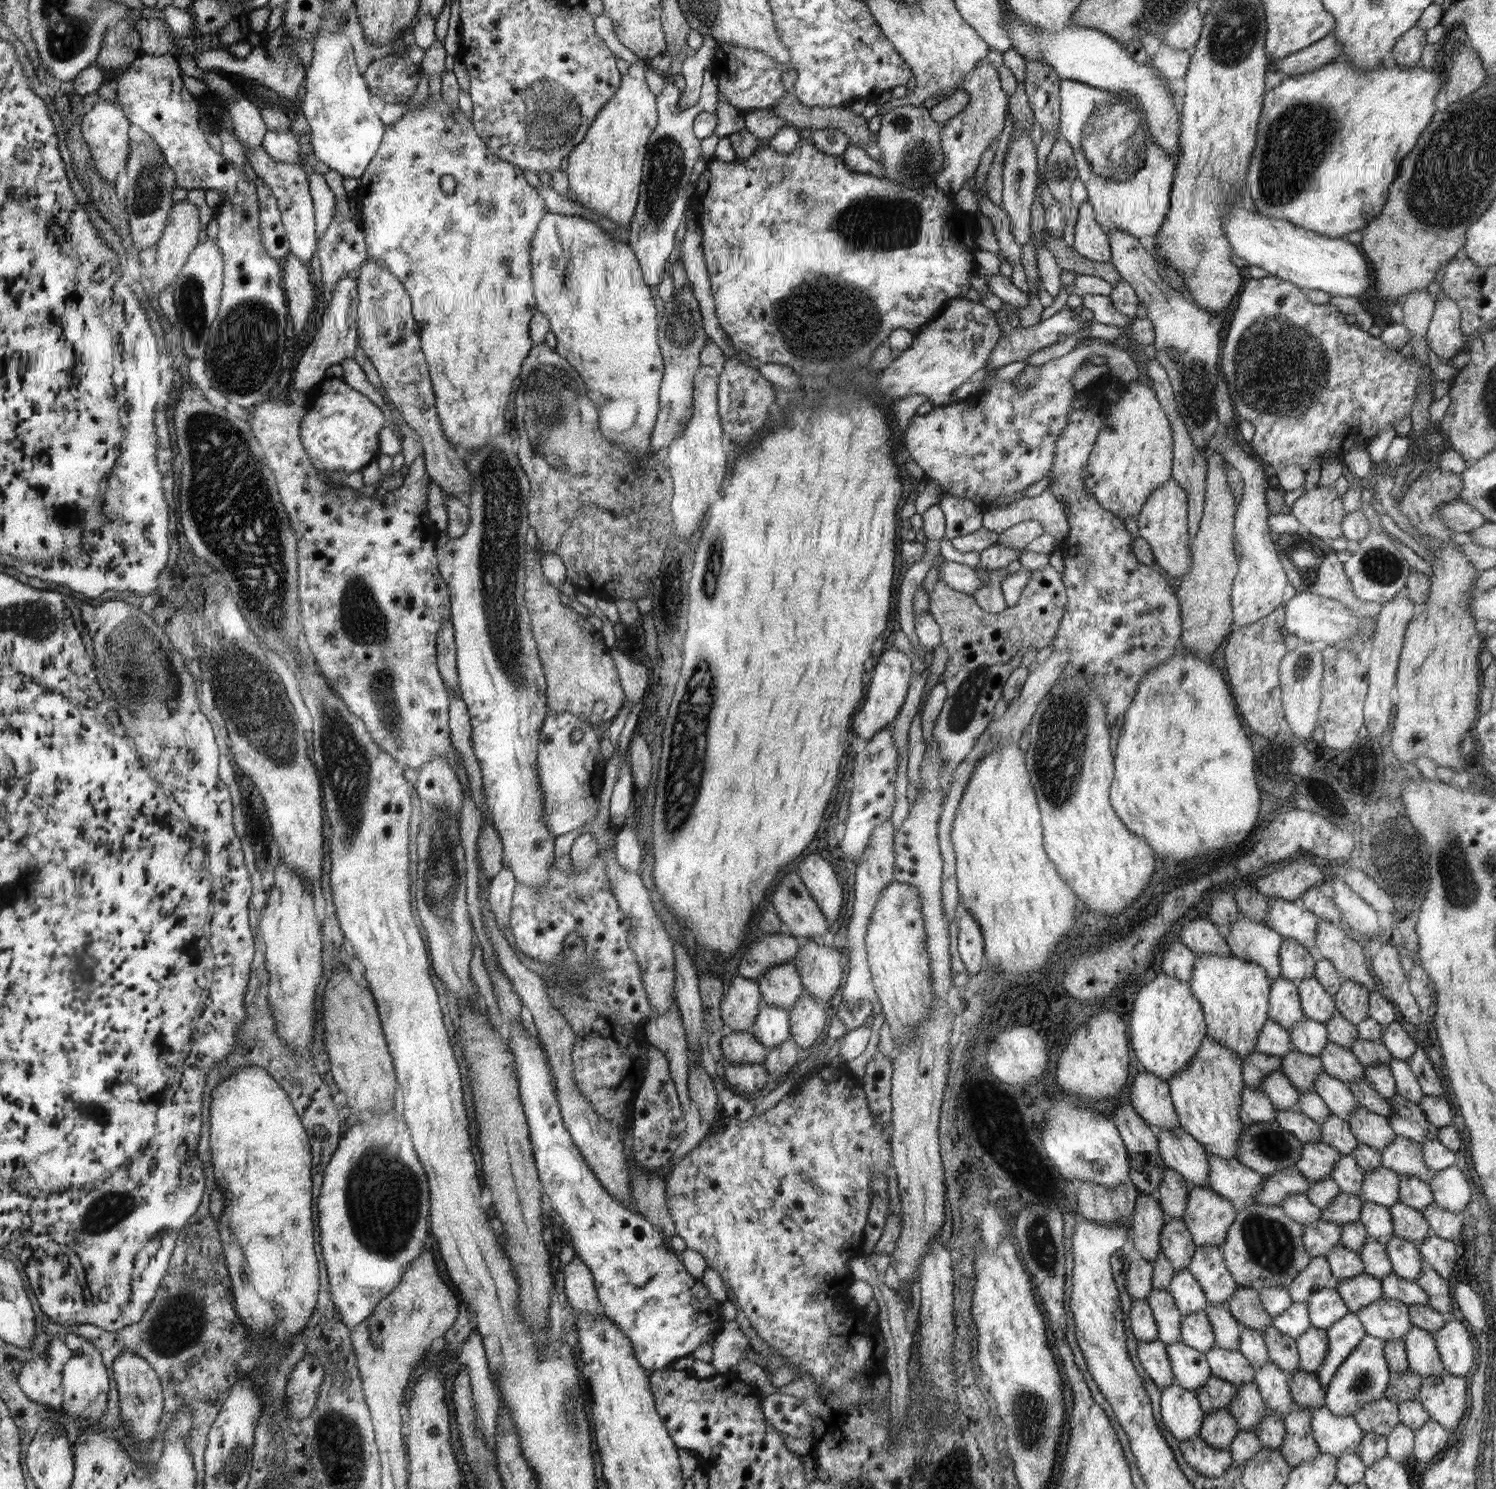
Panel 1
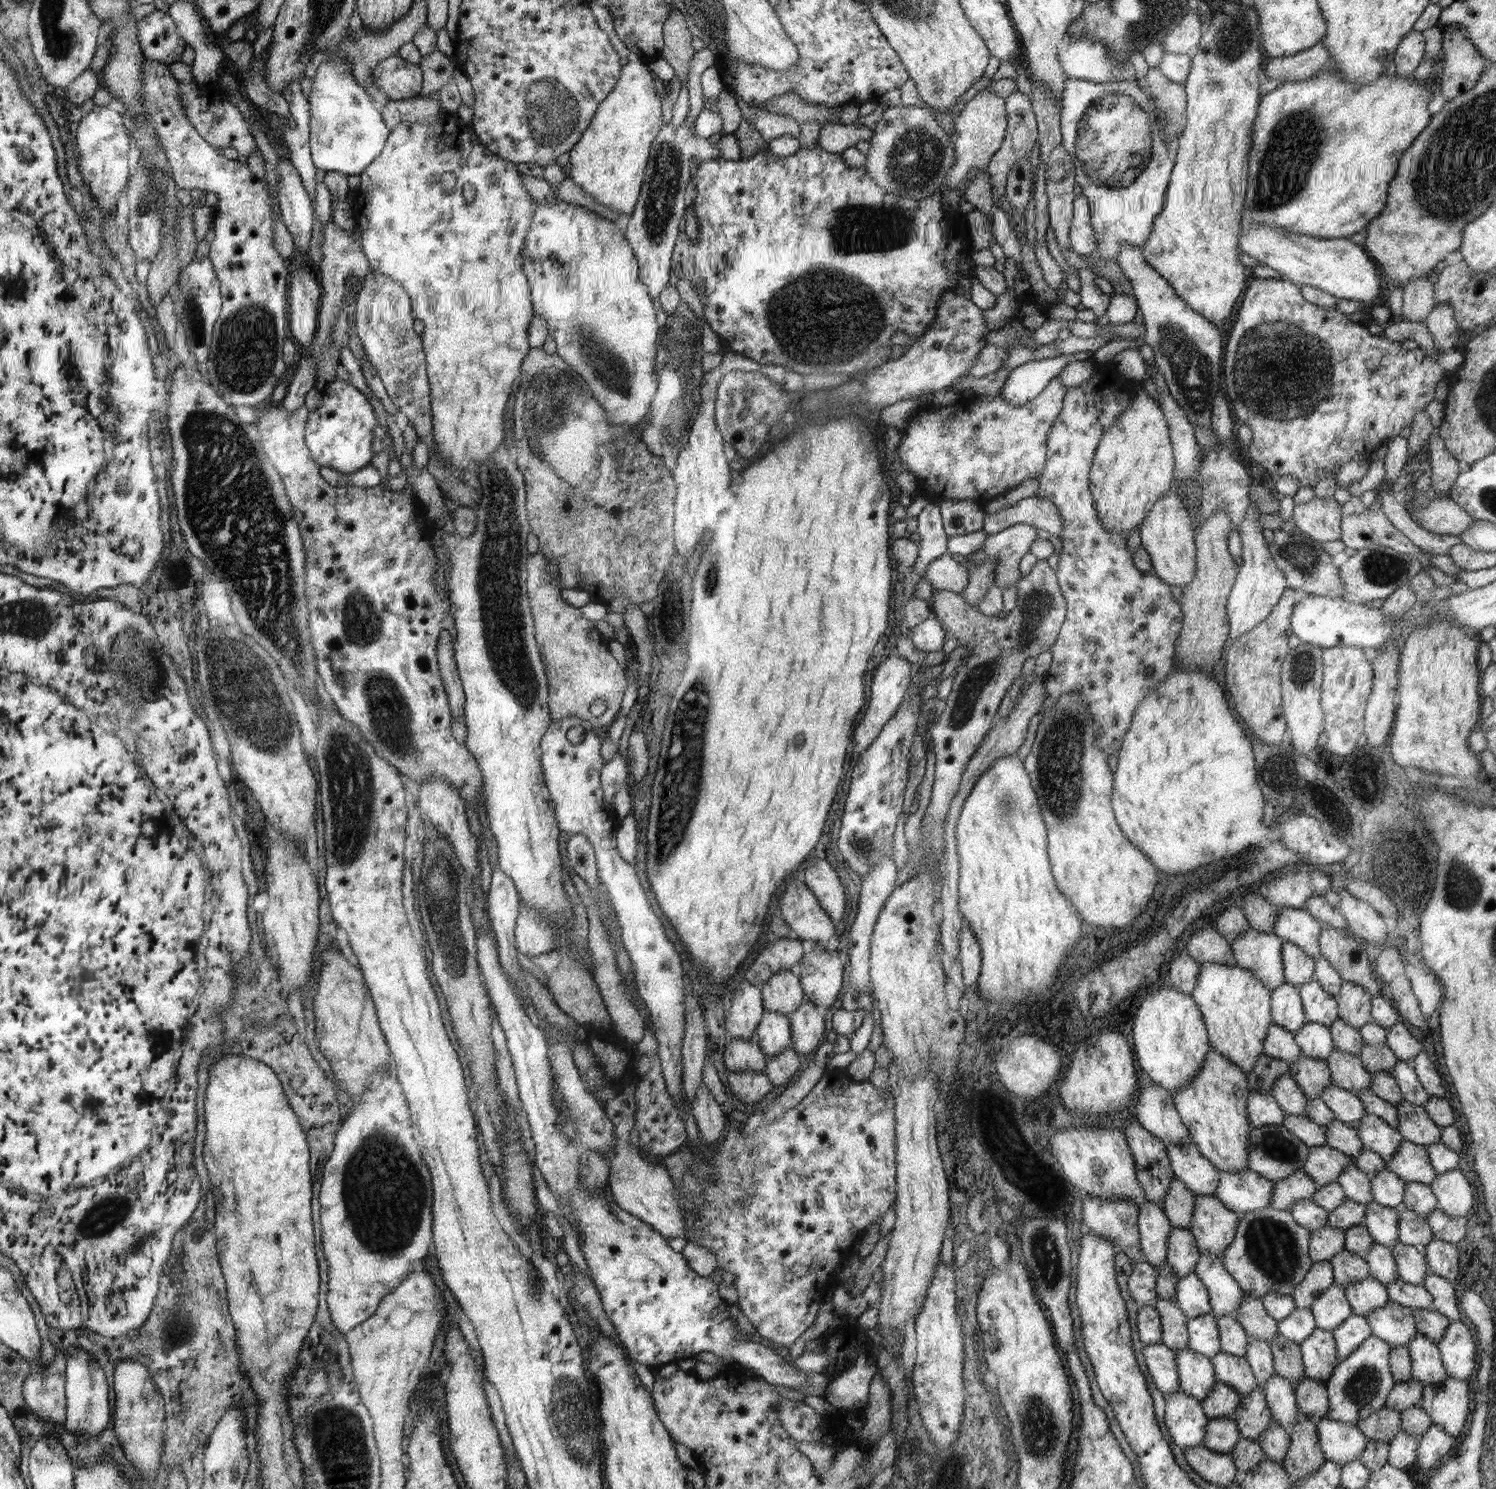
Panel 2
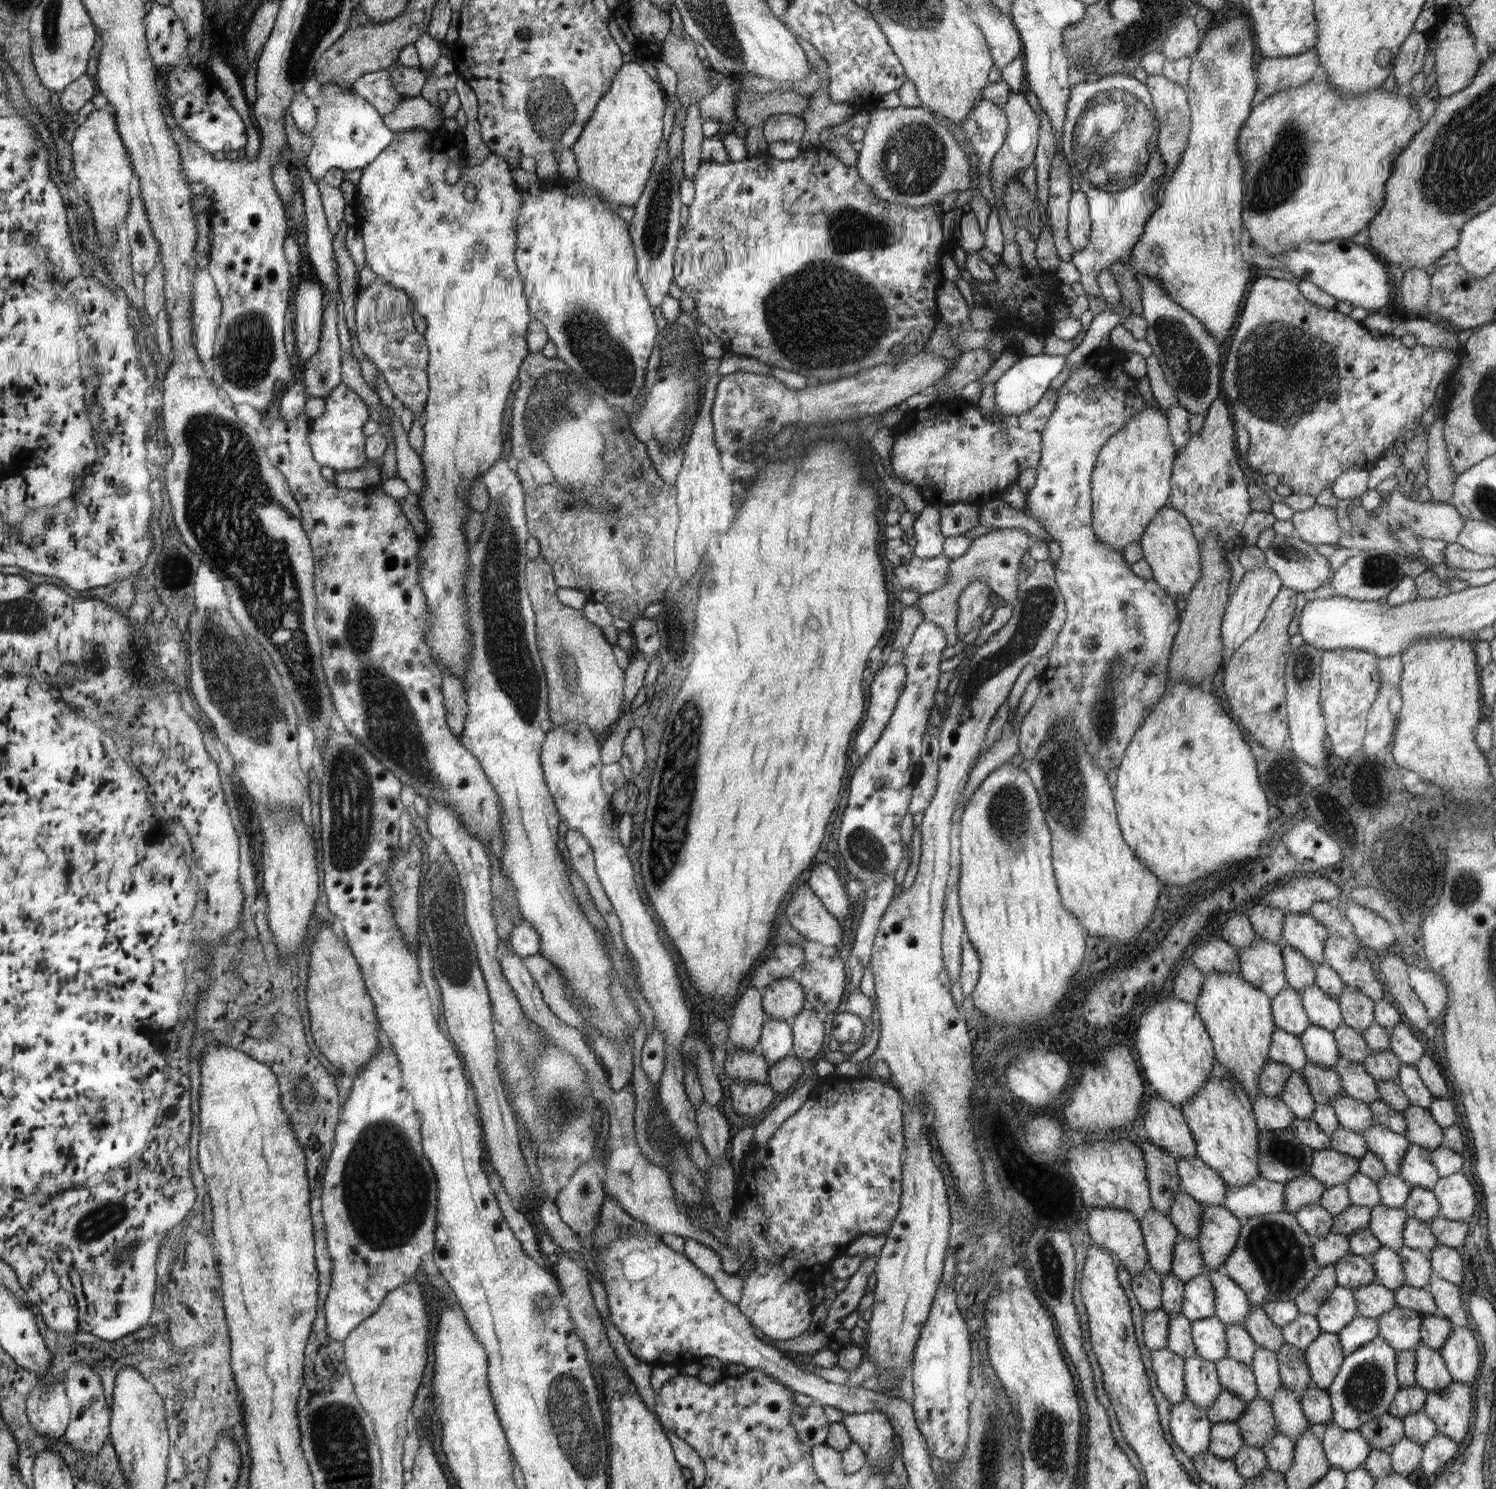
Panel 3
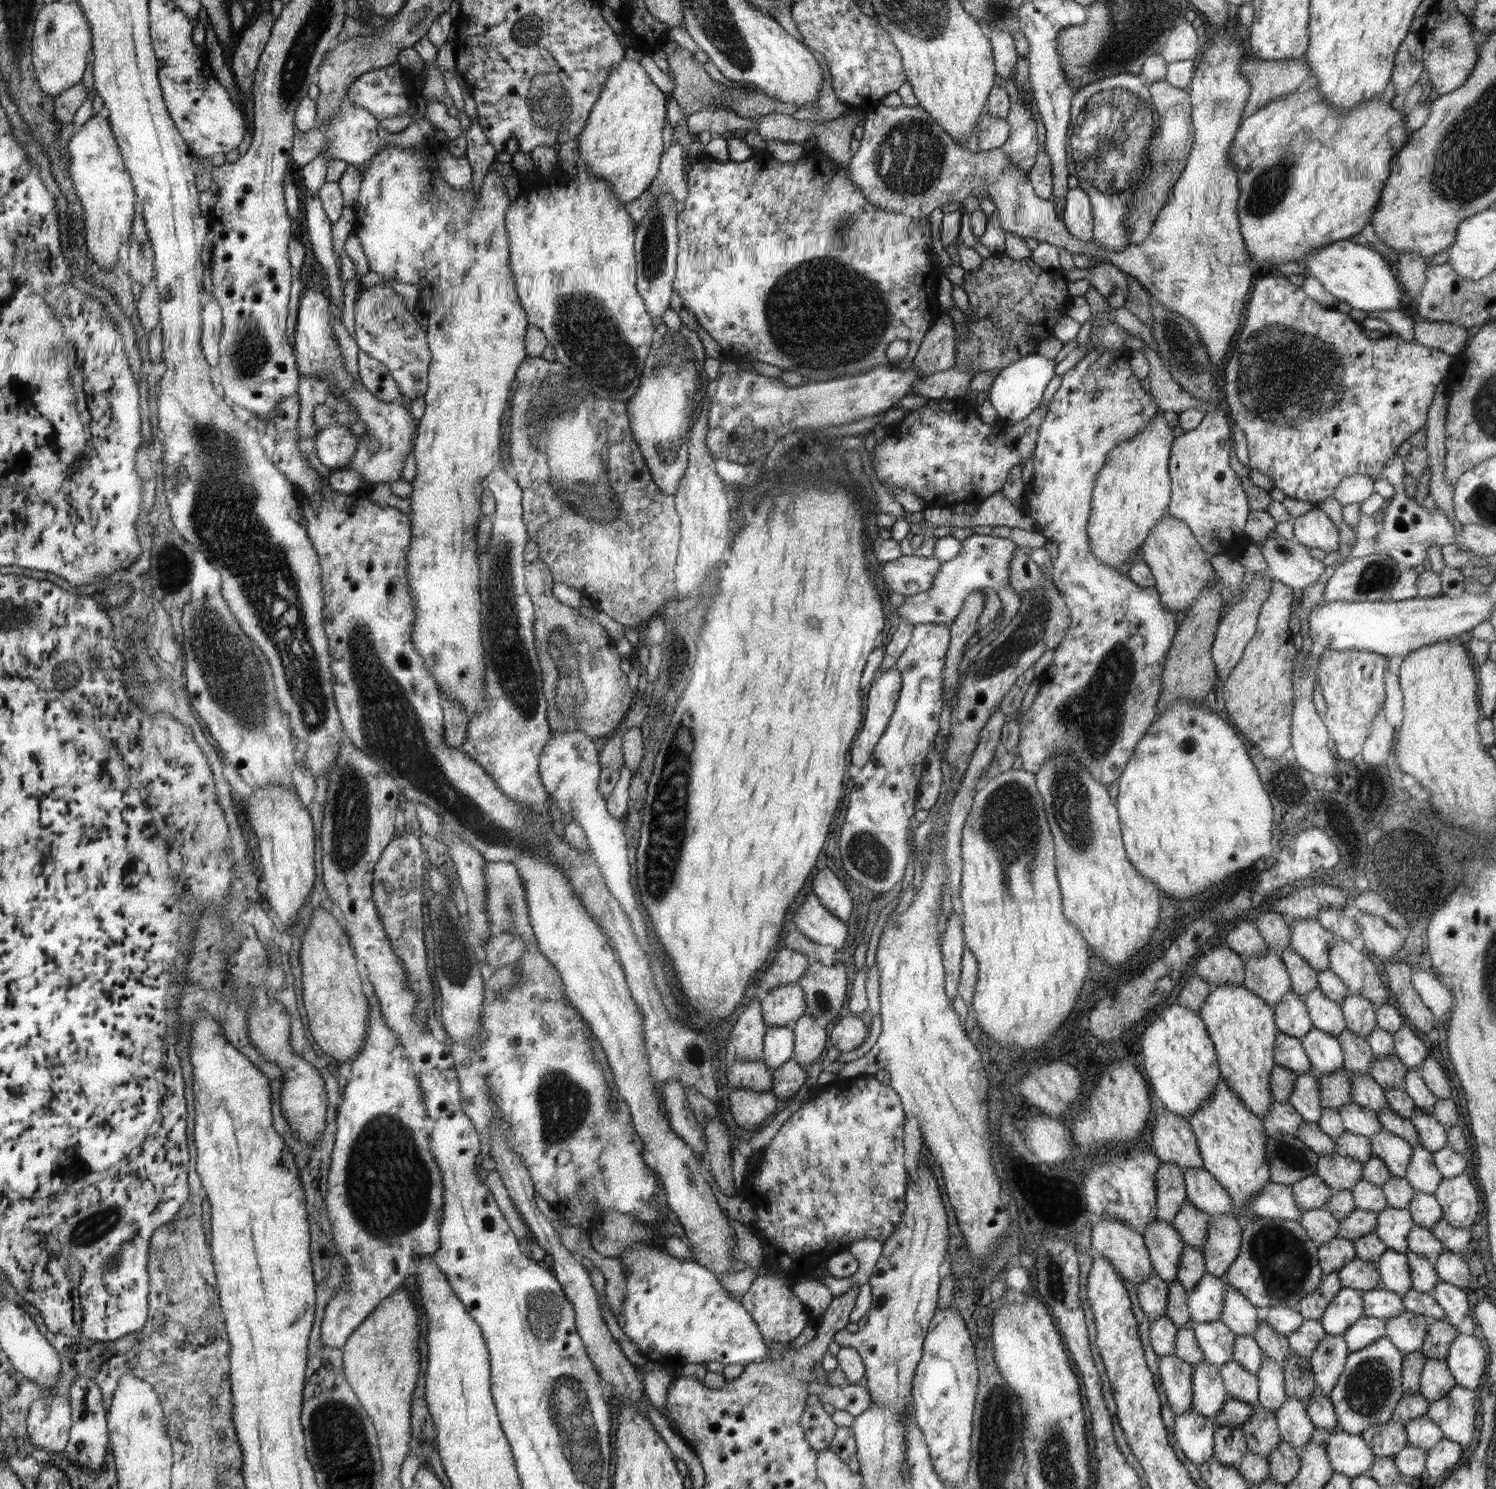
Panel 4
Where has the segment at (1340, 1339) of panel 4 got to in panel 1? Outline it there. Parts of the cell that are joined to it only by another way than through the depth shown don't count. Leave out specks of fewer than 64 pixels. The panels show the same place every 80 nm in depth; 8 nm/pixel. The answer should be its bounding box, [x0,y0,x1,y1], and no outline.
[1295,1326,1329,1373]

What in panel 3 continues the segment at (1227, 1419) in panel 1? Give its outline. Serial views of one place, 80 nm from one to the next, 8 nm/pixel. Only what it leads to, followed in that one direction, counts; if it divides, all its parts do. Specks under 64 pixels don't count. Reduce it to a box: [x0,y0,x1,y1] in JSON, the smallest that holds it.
[1209,1423,1245,1459]

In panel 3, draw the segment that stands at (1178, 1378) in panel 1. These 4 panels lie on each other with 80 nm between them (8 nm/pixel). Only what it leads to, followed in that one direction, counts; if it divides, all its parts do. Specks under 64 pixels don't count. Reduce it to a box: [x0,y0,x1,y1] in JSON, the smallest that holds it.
[1184,1354,1223,1411]

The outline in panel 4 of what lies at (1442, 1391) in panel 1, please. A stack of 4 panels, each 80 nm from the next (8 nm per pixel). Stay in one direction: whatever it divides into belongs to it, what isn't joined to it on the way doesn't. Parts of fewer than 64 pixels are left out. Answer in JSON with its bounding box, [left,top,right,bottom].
[1426,1384,1478,1449]

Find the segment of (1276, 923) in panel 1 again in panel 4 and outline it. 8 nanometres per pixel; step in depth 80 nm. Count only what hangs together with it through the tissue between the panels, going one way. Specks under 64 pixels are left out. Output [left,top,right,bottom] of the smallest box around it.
[1289,919,1336,971]

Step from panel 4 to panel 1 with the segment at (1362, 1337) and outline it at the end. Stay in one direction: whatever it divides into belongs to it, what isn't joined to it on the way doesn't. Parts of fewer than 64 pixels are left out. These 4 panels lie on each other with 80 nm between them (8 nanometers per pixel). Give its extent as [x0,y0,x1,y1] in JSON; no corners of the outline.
[1316,1312,1366,1390]

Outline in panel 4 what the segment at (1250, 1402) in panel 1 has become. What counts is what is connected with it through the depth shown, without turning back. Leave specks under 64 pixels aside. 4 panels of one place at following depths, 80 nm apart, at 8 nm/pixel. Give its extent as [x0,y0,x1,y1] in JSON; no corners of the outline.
[1241,1404,1281,1458]

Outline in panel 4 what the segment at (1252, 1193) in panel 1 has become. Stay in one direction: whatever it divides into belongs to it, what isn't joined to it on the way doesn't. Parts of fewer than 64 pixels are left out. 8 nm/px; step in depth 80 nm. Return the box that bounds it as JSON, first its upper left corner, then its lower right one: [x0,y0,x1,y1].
[1251,1183,1301,1220]

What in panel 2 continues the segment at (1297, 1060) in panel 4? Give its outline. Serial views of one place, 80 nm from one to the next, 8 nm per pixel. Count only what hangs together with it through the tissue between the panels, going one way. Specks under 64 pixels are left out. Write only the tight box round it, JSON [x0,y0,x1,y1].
[1264,1023,1301,1065]

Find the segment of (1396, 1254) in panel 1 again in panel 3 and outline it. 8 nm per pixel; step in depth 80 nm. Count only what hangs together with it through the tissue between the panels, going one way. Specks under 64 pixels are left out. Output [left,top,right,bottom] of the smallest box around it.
[1398,1245,1435,1289]

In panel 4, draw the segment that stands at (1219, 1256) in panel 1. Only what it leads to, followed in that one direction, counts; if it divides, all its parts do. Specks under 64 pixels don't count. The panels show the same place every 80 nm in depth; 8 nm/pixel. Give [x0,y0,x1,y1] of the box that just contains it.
[1220,1278,1263,1336]

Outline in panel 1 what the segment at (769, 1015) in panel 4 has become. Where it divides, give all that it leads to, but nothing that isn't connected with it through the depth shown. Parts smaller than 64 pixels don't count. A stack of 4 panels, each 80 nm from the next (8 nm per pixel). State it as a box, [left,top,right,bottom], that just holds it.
[757,962,806,1010]

